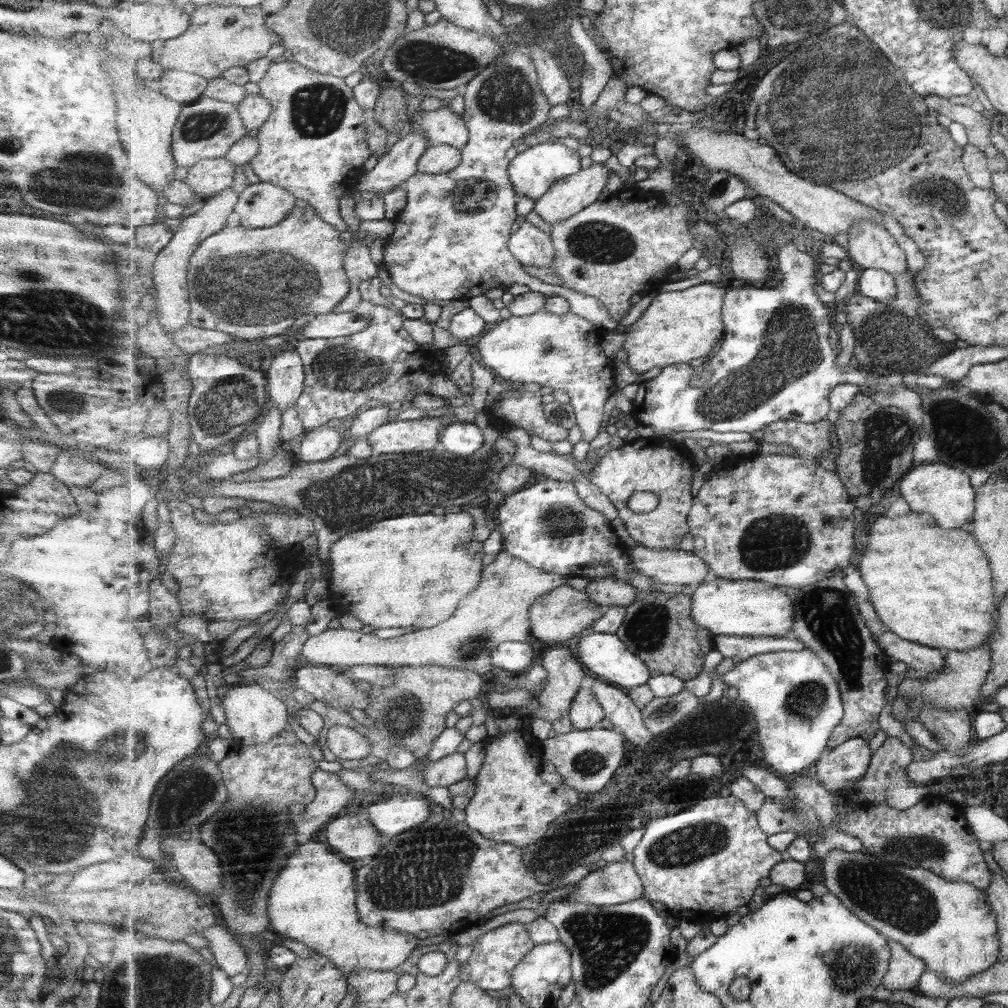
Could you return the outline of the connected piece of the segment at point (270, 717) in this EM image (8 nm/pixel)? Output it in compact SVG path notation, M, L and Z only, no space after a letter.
M246 682L233 685L229 687L221 704L225 708L226 724L236 743L268 743L279 733L292 732L287 718L290 713L287 703L261 685L250 685Z

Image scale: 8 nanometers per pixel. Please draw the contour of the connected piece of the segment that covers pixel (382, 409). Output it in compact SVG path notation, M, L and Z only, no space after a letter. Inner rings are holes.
M370 405L369 408L362 410L353 420L351 428L349 428L344 442L347 442L347 446L343 444L337 452L339 454L345 455L349 448L353 446L354 441L357 439L363 439L368 437L368 435L382 426L383 424L389 423L393 418L394 413L388 411L388 406L382 405Z

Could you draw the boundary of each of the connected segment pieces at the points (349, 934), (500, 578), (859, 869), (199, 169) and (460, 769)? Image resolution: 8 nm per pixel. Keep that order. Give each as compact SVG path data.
M311 840L301 843L299 850L295 850L287 870L283 870L279 882L271 890L268 915L271 928L278 936L294 939L314 953L329 958L342 972L344 980L363 968L387 972L407 963L422 939L389 927L374 930L362 922L357 902L351 864L337 853L333 854L327 844Z
M501 550L491 564L484 566L482 581L477 589L468 594L461 601L457 612L441 624L388 639L340 627L329 629L308 638L303 656L311 665L332 668L356 664L396 667L433 665L471 670L488 678L496 672L491 653L502 642L529 642L532 636L529 618L531 605L539 597L565 584L565 576L531 566L522 558Z
M831 850L822 861L823 885L841 899L864 922L880 930L888 940L905 946L911 954L927 963L927 970L937 972L943 980L963 984L969 978L987 971L1000 961L998 919L988 902L987 892L967 882L950 882L931 870L889 864L869 852Z
M226 157L203 159L187 170L186 183L204 199L231 188L235 180L235 164Z
M455 754L441 758L439 762L431 762L425 770L425 783L429 786L444 786L448 788L455 782L467 778L467 760L465 754Z

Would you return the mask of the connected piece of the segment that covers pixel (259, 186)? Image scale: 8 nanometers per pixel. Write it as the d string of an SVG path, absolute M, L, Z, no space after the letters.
M260 180L243 190L235 212L240 216L241 226L271 228L285 220L296 208L296 197L287 188Z

